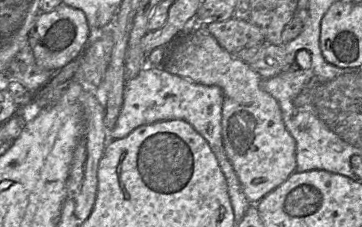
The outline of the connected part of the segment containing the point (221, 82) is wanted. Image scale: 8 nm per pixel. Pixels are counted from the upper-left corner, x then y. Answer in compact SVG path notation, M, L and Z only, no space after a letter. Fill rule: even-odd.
M186 29L168 44L154 49L148 55L148 62L154 65L152 67L162 67L194 83L221 89L224 149L251 204L257 204L296 172L296 141L284 125L278 102L262 88L263 79L247 63L231 56L212 35L198 29Z

